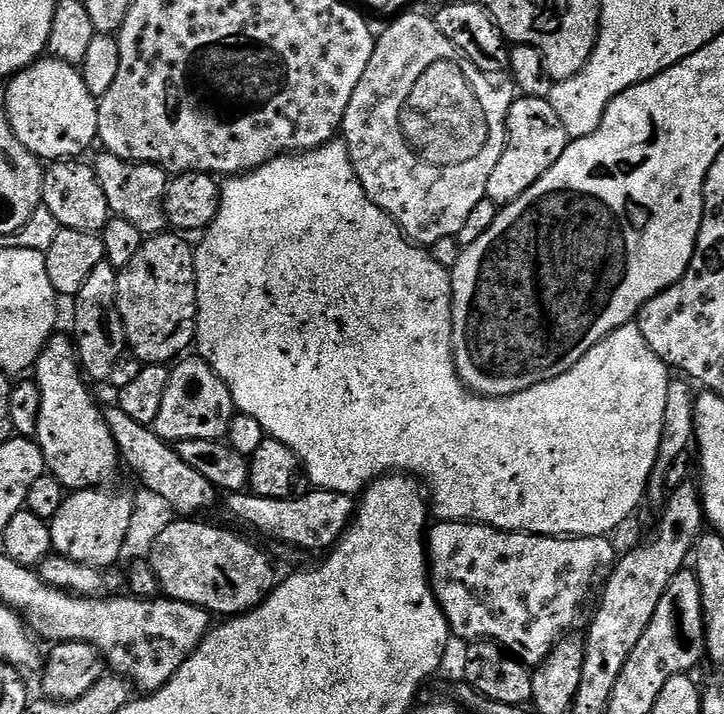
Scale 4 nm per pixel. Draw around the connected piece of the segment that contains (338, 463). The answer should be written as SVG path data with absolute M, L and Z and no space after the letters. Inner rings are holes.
M343 139L332 140L328 144L323 144L321 148L315 148L313 152L275 156L273 160L252 172L225 179L220 184L218 214L203 236L204 241L200 245L197 243L194 248L196 257L195 351L200 351L197 352L199 359L208 363L214 370L214 374L218 374L218 378L222 378L222 382L226 382L232 400L236 404L236 411L250 414L250 418L254 418L262 426L265 437L282 442L282 446L290 446L290 450L294 450L294 454L298 454L300 465L304 467L304 474L313 489L340 492L344 496L355 497L357 494L363 493L372 481L380 479L381 476L411 474L426 485L431 503L434 505L434 516L437 521L488 524L498 530L529 532L535 536L608 536L615 528L622 527L635 514L636 507L646 500L648 482L652 478L652 471L658 458L658 446L662 442L662 418L666 414L666 390L670 379L670 369L667 364L662 362L662 358L658 358L658 354L654 354L654 350L650 350L646 338L642 338L642 330L639 326L633 322L614 330L606 338L602 338L602 342L590 346L590 350L586 350L586 354L582 354L582 358L578 358L578 362L574 362L574 366L570 366L570 370L566 370L566 374L558 374L558 378L550 378L550 382L535 384L518 394L509 396L477 396L469 392L464 387L464 383L460 381L459 374L456 373L456 363L452 357L452 278L449 269L439 265L432 257L431 251L412 243L405 236L404 231L383 210L374 206L374 202L370 202L366 190L362 190L362 182L358 182L358 178L354 174L354 166L350 162L348 147L344 145Z

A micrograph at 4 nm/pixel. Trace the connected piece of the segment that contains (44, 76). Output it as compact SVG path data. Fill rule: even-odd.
M41 58L29 68L22 69L7 81L8 121L22 146L41 161L55 162L83 157L83 152L98 137L98 100L86 90L79 67Z

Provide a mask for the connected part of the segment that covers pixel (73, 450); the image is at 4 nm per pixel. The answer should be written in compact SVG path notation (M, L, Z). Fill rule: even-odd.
M53 334L49 338L36 360L34 379L42 396L34 439L44 455L45 469L58 478L63 488L72 492L107 485L116 467L121 467L120 452L116 449L114 434L110 434L110 426L106 426L103 411L96 409L88 393L89 385L82 375L71 335Z

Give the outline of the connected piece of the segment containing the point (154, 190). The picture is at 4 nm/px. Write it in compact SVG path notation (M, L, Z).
M101 151L99 155L100 157L94 160L94 167L98 178L98 186L102 186L102 194L106 194L109 213L118 218L126 218L126 222L138 226L138 230L144 233L145 237L161 235L166 228L163 202L164 191L168 189L169 173L156 164L136 164L133 160L123 160L105 151Z

